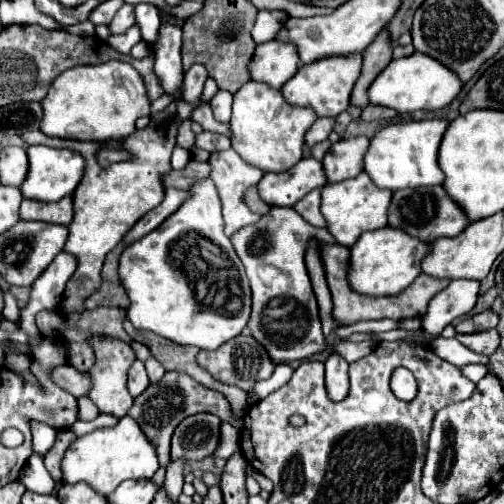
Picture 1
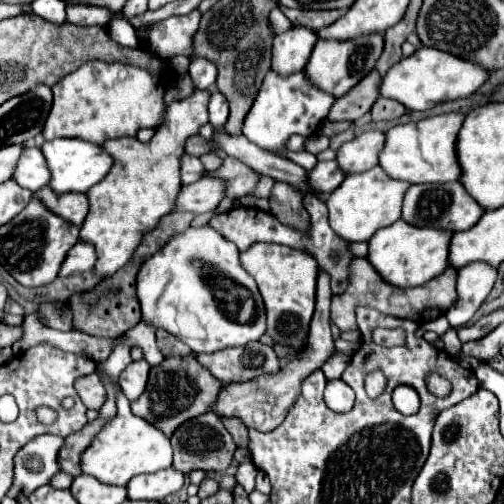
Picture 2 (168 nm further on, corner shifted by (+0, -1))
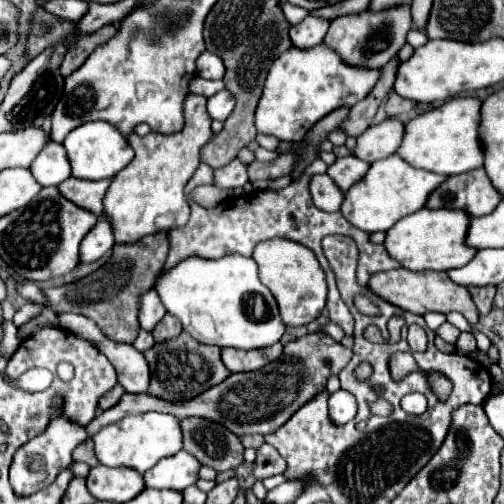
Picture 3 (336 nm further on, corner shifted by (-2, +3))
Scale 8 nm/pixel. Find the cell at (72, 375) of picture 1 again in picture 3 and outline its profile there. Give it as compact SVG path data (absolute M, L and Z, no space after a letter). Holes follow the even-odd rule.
M115 385L115 389L107 391L107 393L99 399L99 407L101 407L101 409L109 409L109 407L113 407L113 405L121 399L123 393L125 393L125 389L123 389L121 385Z

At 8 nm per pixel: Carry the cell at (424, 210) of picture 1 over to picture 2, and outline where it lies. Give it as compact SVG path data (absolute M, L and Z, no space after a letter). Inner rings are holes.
M461 181L433 183L433 185L411 185L403 201L403 219L417 227L443 227L451 231L471 229L485 209L465 191Z

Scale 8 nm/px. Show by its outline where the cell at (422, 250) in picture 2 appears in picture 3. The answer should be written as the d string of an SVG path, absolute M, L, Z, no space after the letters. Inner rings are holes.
M419 209L401 221L397 221L385 237L385 249L391 259L395 259L403 269L425 273L425 271L449 271L467 265L475 255L475 249L465 245L465 235L469 227L467 215L455 213L455 209Z

